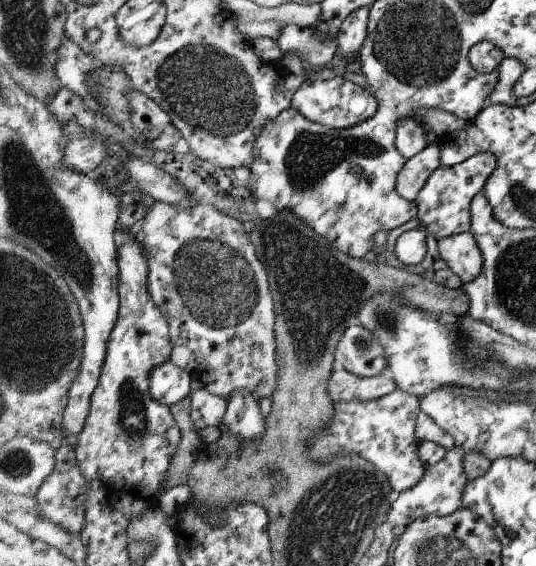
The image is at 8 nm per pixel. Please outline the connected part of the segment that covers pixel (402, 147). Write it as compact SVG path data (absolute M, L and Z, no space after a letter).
M417 118L399 120L395 128L395 147L399 153L409 160L425 150L428 145L429 134L425 134L425 123Z

